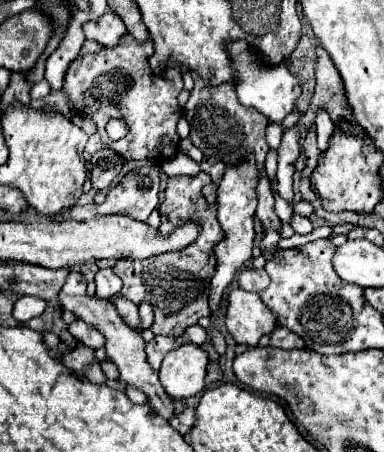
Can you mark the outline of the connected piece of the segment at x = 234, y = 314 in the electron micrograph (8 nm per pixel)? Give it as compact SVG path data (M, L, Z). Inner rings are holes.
M237 287L231 289L227 297L225 325L237 343L253 347L263 335L277 327L277 319L273 317L273 311L265 307L257 293L247 293Z

